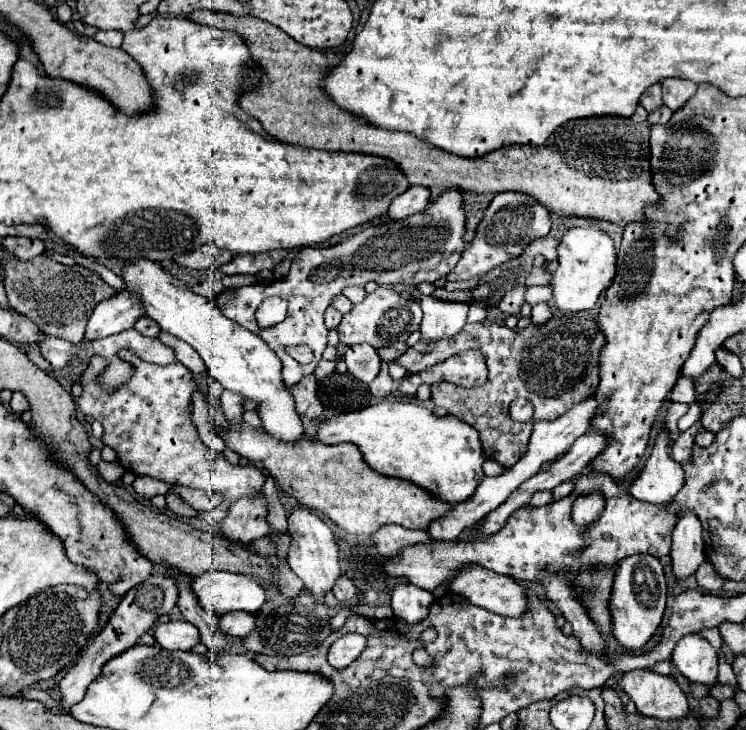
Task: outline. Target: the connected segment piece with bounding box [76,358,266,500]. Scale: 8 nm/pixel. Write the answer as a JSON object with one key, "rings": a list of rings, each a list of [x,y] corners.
{"rings":[[[134,358],[134,376],[114,392],[106,392],[92,374],[92,364],[82,374],[82,396],[78,408],[100,420],[104,434],[102,442],[116,450],[118,462],[134,474],[148,474],[178,486],[200,488],[208,492],[222,492],[224,498],[238,500],[244,496],[256,496],[264,486],[264,474],[258,468],[238,468],[226,462],[220,454],[214,454],[200,440],[194,422],[190,420],[190,372],[184,364],[174,362],[170,366],[156,366]]]}

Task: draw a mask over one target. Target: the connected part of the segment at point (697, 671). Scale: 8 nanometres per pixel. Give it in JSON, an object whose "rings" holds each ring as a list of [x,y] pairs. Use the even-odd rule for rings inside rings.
{"rings":[[[686,634],[682,642],[676,644],[672,662],[690,682],[716,684],[718,654],[700,634]]]}

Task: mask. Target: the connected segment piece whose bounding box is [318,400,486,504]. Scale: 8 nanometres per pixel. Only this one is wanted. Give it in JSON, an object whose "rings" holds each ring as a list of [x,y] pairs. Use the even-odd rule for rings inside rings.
{"rings":[[[384,400],[358,412],[338,414],[320,424],[318,440],[324,444],[352,442],[376,472],[408,480],[448,504],[468,500],[484,480],[482,464],[486,458],[476,430],[450,414],[434,416],[420,404]]]}

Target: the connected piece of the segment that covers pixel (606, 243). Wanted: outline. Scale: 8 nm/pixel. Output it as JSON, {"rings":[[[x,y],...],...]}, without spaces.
{"rings":[[[590,224],[584,228],[572,228],[562,236],[558,248],[558,268],[552,272],[550,286],[554,288],[554,302],[560,312],[580,312],[592,310],[598,296],[612,284],[616,276],[616,248],[614,240]]]}

